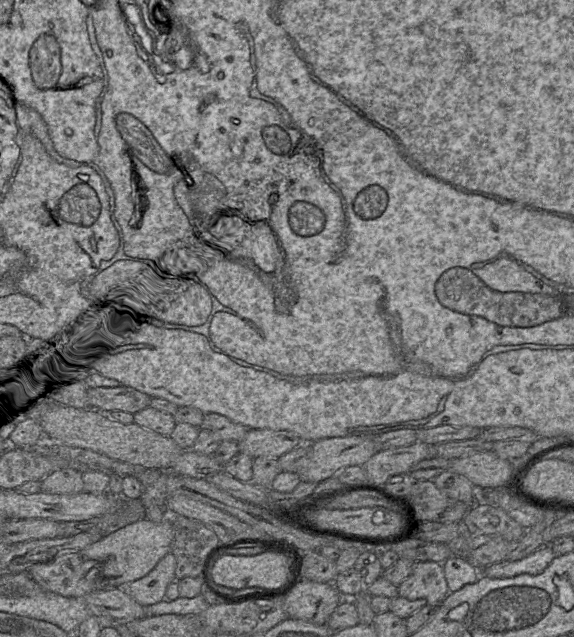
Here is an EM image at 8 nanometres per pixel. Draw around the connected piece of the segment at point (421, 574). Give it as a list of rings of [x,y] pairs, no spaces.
[[[417,561],[411,575],[398,586],[399,596],[408,600],[425,599],[428,605],[438,607],[450,593],[443,565],[434,561]]]

